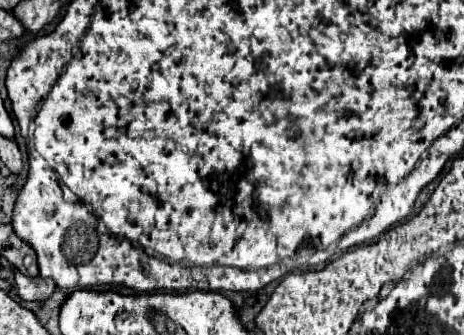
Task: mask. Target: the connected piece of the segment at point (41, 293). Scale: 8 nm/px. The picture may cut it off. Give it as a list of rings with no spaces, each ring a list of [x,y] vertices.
[[[16,272],[16,290],[24,302],[46,302],[54,294],[56,286],[54,282],[44,280],[40,276],[34,278],[34,282],[30,282],[30,278]]]

